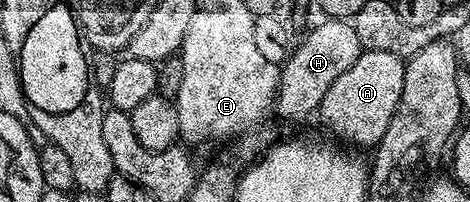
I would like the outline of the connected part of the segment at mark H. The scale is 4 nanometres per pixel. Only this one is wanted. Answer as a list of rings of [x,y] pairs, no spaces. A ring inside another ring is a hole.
[[[322,18],[318,27],[313,27],[305,35],[305,40],[298,42],[289,52],[289,58],[280,64],[281,80],[277,86],[277,101],[275,104],[276,118],[305,119],[316,112],[321,106],[327,89],[355,61],[359,61],[362,45],[359,33],[355,33],[352,22],[347,19]]]

